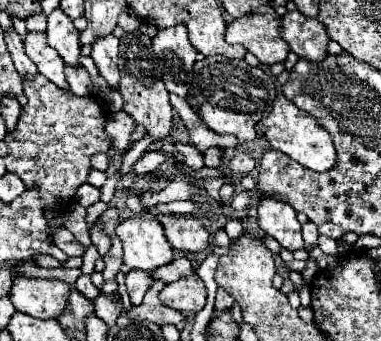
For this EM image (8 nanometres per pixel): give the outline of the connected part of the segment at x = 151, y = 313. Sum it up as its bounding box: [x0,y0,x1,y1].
[128,282,184,324]

